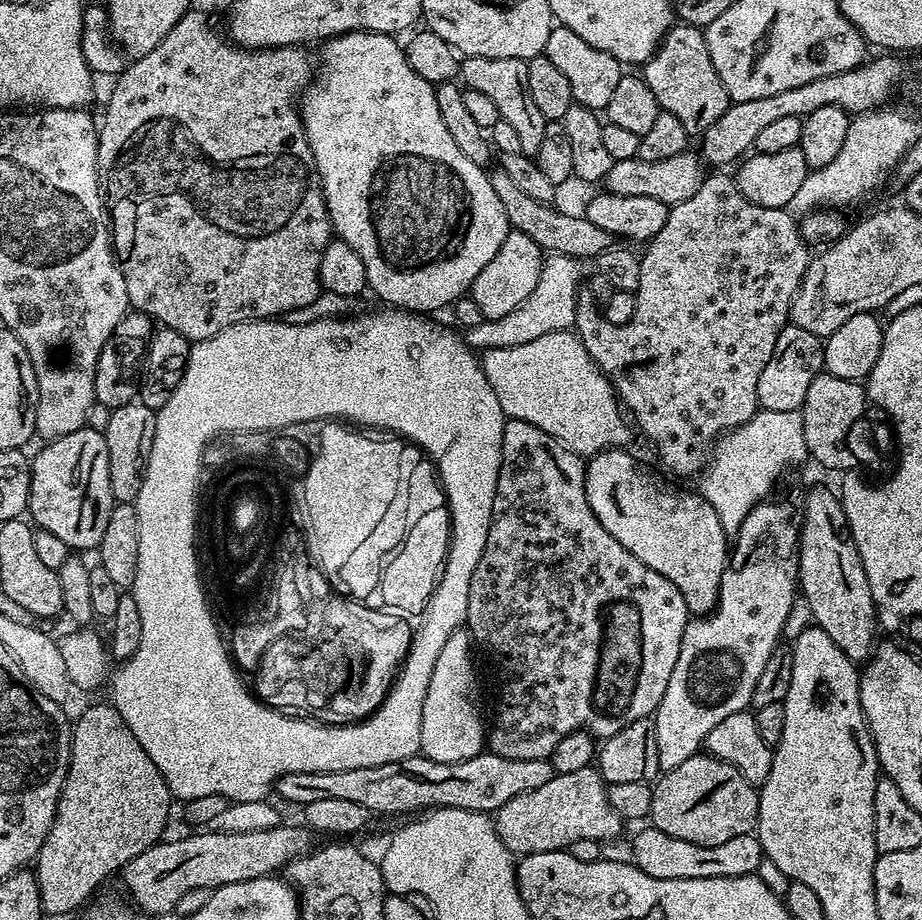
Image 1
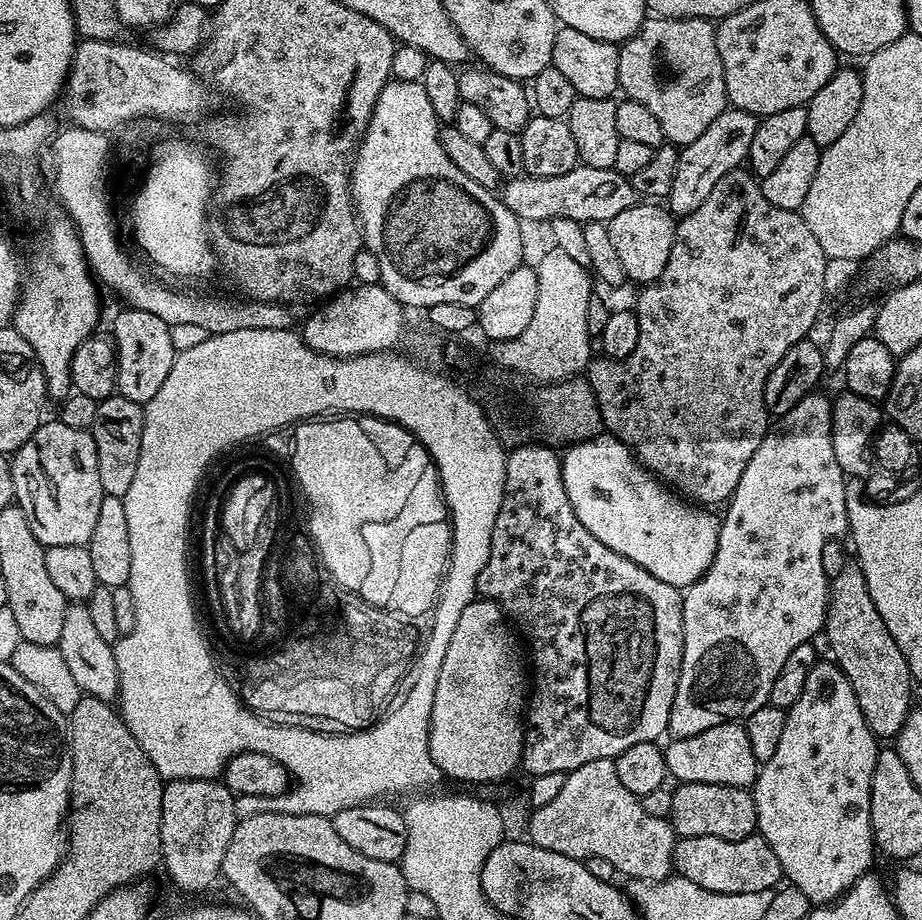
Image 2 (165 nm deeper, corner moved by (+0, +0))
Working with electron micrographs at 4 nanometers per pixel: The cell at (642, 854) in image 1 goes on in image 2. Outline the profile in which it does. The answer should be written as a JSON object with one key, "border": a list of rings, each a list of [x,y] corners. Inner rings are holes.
{"border":[[[758,834],[741,840],[727,840],[713,836],[682,836],[676,841],[676,849],[672,855],[675,871],[681,876],[690,878],[690,882],[698,882],[702,890],[710,890],[722,894],[754,894],[754,890],[773,890],[781,883],[784,871],[778,862],[778,854],[770,850],[770,846]]]}

